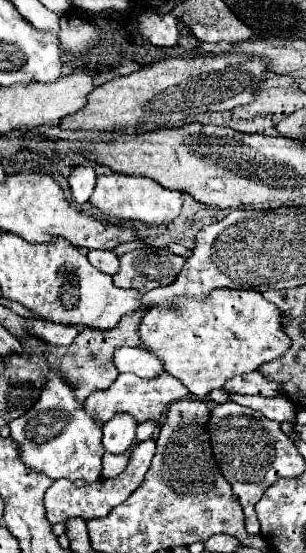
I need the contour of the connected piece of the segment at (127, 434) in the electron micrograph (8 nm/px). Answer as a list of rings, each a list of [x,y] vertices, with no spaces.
[[[120,415],[104,425],[102,445],[104,445],[106,453],[120,455],[132,447],[134,435],[136,435],[136,421],[128,415]]]

